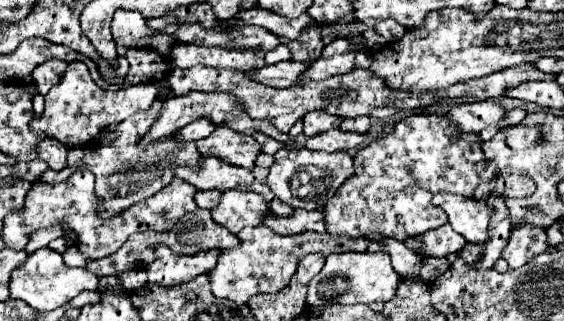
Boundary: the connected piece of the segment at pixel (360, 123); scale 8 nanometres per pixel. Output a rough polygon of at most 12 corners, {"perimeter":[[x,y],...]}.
{"perimeter":[[369,117],[343,119],[343,131],[367,133],[371,129]]}

